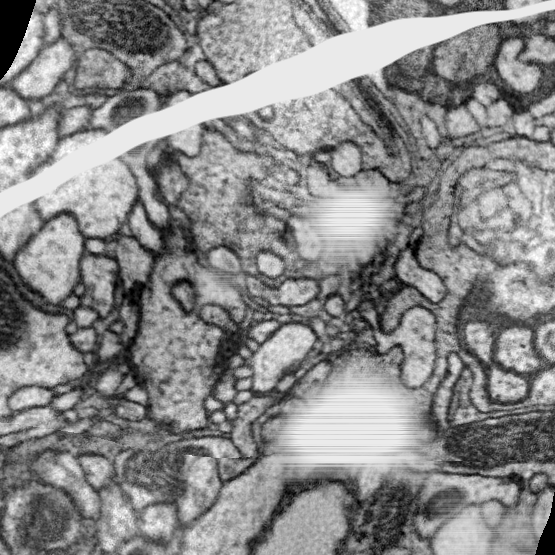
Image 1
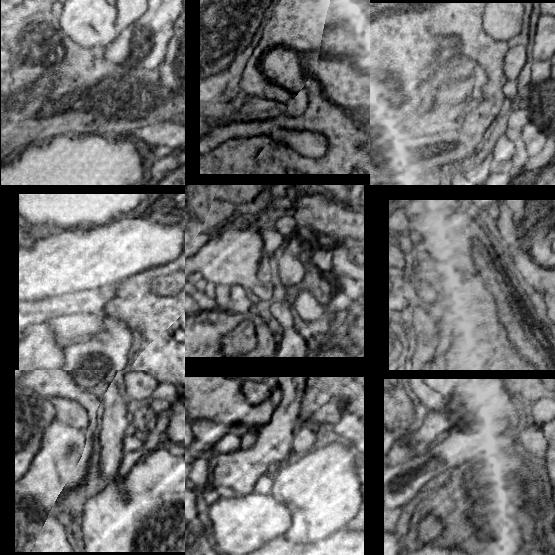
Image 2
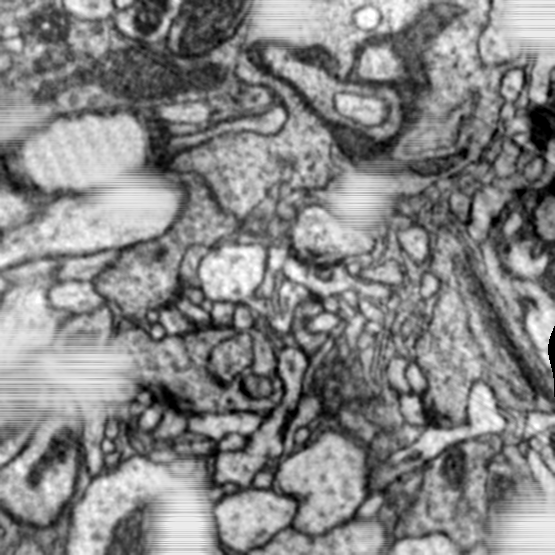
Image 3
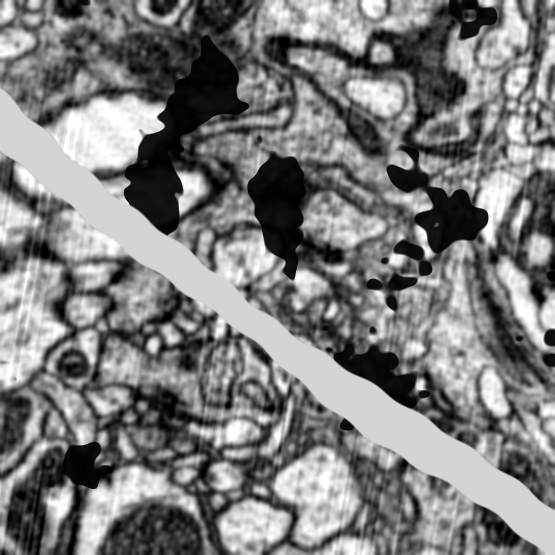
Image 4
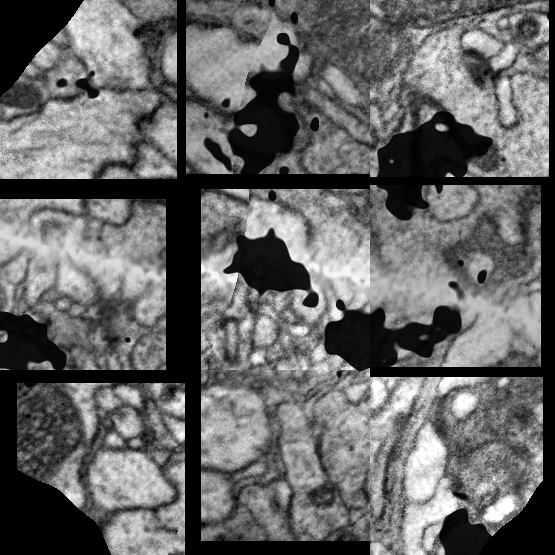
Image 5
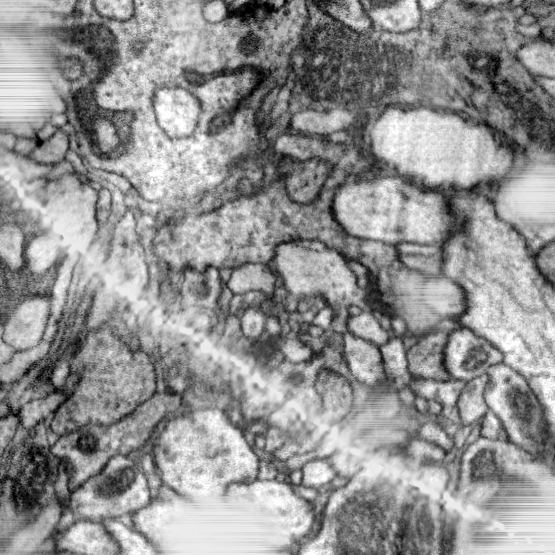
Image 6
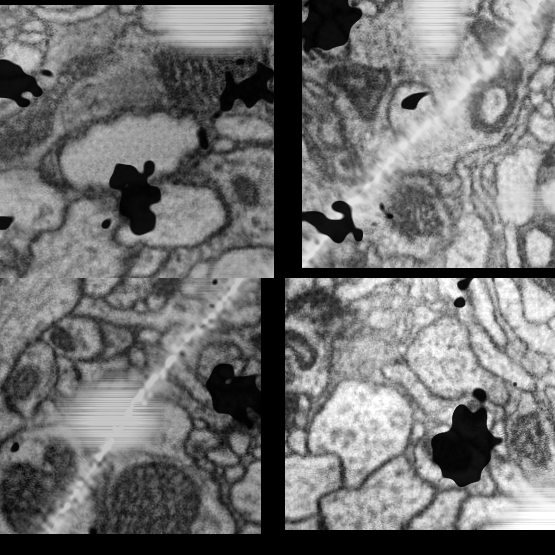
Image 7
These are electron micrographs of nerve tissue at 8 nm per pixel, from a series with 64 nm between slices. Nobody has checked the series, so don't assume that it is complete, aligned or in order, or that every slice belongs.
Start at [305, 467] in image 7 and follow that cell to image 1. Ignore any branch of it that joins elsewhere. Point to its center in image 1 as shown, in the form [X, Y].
[49, 265]

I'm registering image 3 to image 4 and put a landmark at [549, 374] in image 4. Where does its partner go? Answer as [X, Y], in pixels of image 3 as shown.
[541, 384]

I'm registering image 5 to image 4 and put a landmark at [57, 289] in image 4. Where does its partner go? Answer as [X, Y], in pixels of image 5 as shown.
[102, 143]

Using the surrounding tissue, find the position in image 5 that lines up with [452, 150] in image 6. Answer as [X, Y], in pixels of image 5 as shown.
[230, 70]

